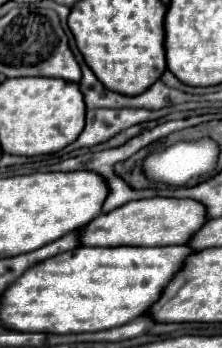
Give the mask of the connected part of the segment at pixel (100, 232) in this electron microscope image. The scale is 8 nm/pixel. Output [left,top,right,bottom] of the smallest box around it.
[82,199,206,247]

